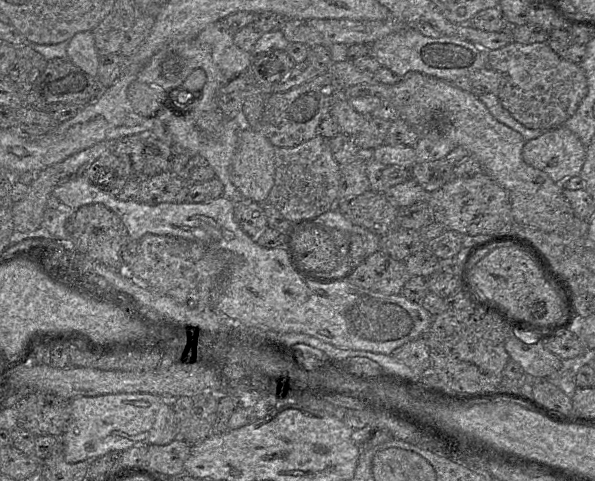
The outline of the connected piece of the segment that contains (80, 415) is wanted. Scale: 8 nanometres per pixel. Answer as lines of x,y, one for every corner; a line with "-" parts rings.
150,393
81,396
70,400
71,416
60,440
68,463
91,461
110,452
143,445
167,445
179,438
170,399

